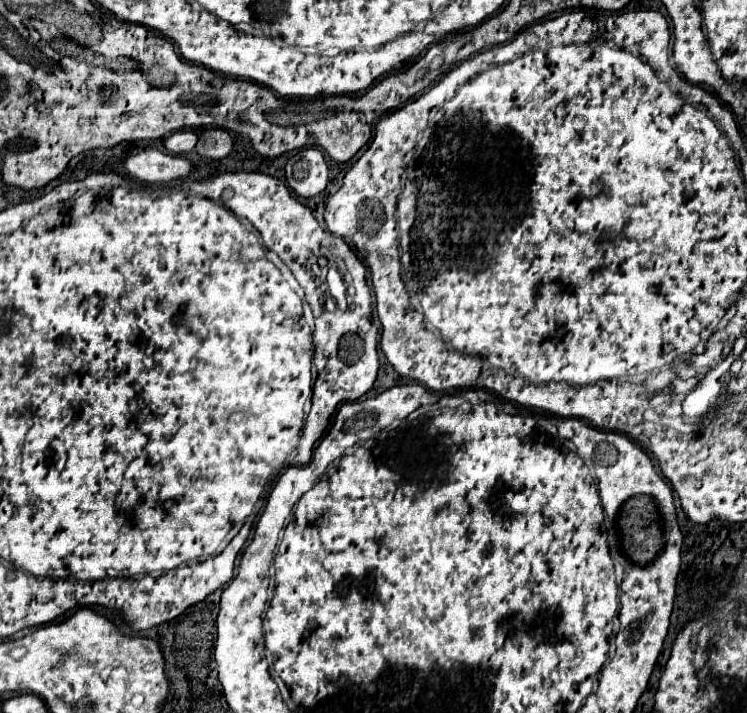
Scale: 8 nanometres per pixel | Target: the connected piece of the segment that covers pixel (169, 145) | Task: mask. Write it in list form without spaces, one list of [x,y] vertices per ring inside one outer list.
[[[177,131],[163,141],[163,147],[171,155],[183,155],[183,153],[193,151],[195,143],[197,143],[197,135],[193,131]]]

